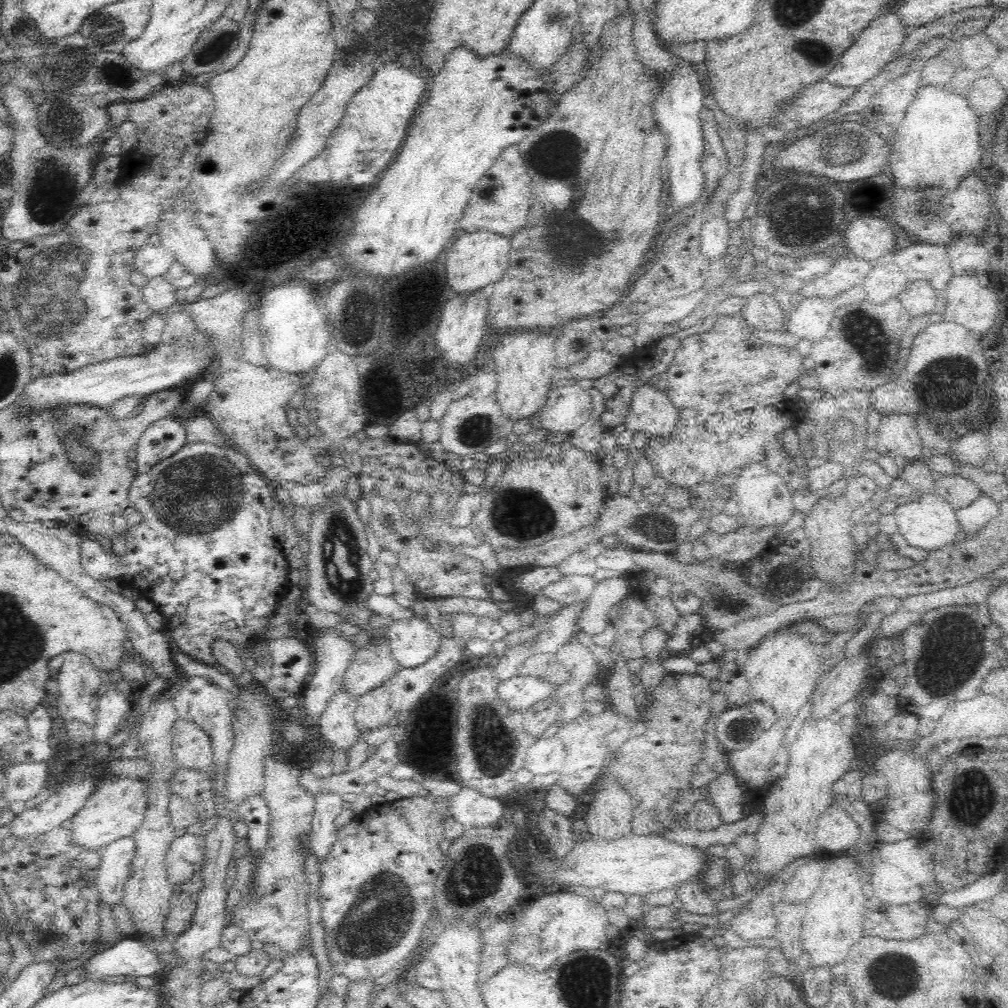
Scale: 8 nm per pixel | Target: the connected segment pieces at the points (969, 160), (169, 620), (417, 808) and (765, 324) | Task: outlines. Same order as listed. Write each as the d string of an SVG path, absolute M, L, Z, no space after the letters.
M922 86L918 96L908 106L908 112L898 130L892 128L892 154L889 163L894 174L893 183L902 189L917 192L927 188L942 187L954 192L956 187L980 162L980 134L978 120L966 98L946 92L938 86Z
M187 442L168 458L163 458L149 472L136 475L135 480L129 486L128 502L129 506L136 508L141 513L141 522L135 527L130 527L124 532L127 539L125 553L121 557L116 557L112 551L104 551L98 541L88 539L87 536L81 538L81 563L84 570L90 577L96 580L114 581L120 586L135 588L139 592L140 597L150 599L154 604L154 609L164 616L163 631L170 631L174 644L182 653L192 657L197 662L204 663L209 666L218 668L219 663L212 654L212 644L220 638L221 640L232 643L238 650L244 661L244 654L252 653L256 662L258 655L254 653L254 644L267 642L264 632L269 630L264 626L277 613L276 606L278 601L284 599L289 589L288 573L291 568L288 566L286 555L281 548L281 542L275 537L272 531L272 523L270 523L270 510L272 510L272 492L273 486L268 480L250 465L247 456L240 451L236 451L229 446L220 446L208 442Z
M431 794L426 798L401 798L372 805L349 824L338 828L337 839L319 864L320 881L316 892L321 904L320 926L324 928L325 948L336 974L344 974L351 981L375 979L388 972L388 962L399 968L418 947L422 928L435 902L435 882L447 863L447 855L438 849L438 843L445 839L441 820L446 819L450 802L452 798L445 800Z
M754 294L744 305L744 320L758 330L782 330L786 322L784 310L768 294Z

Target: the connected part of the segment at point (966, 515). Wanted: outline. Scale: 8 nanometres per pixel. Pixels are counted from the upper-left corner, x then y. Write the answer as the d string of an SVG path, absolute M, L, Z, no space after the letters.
M981 492L968 506L958 509L957 519L961 524L961 536L976 537L977 532L999 514L999 504L992 497Z

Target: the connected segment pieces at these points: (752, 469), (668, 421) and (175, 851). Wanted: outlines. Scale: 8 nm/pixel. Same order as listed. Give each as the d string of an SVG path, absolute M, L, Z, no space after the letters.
M748 464L736 480L736 496L738 498L740 523L762 528L765 526L780 526L786 524L797 510L792 503L793 493L789 490L787 481L778 473L771 472L760 464Z
M646 382L634 391L625 423L626 428L642 431L648 438L664 438L673 434L678 420L677 408L668 395Z
M186 833L176 837L168 847L165 858L168 881L176 891L181 884L190 880L190 877L200 872L205 859L205 837L201 834Z

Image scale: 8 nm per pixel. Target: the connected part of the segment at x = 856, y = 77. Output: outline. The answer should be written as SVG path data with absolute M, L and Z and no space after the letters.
M896 13L878 15L878 18L871 20L864 28L858 36L858 40L855 40L840 56L840 62L828 74L828 82L836 84L836 86L860 86L872 76L880 74L886 64L892 62L894 58L898 58L897 50L905 41L909 29L905 24L902 24L902 20Z

